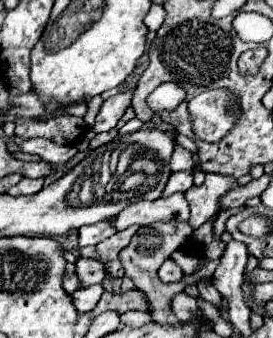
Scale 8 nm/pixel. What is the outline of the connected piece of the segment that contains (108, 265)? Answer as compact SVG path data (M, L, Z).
M127 228L119 234L113 234L111 238L95 244L95 246L87 246L87 248L81 248L79 254L85 256L85 258L95 258L99 262L103 262L105 266L105 274L107 276L113 276L113 278L123 278L125 276L125 270L119 262L119 252L131 242L135 230L133 228Z

